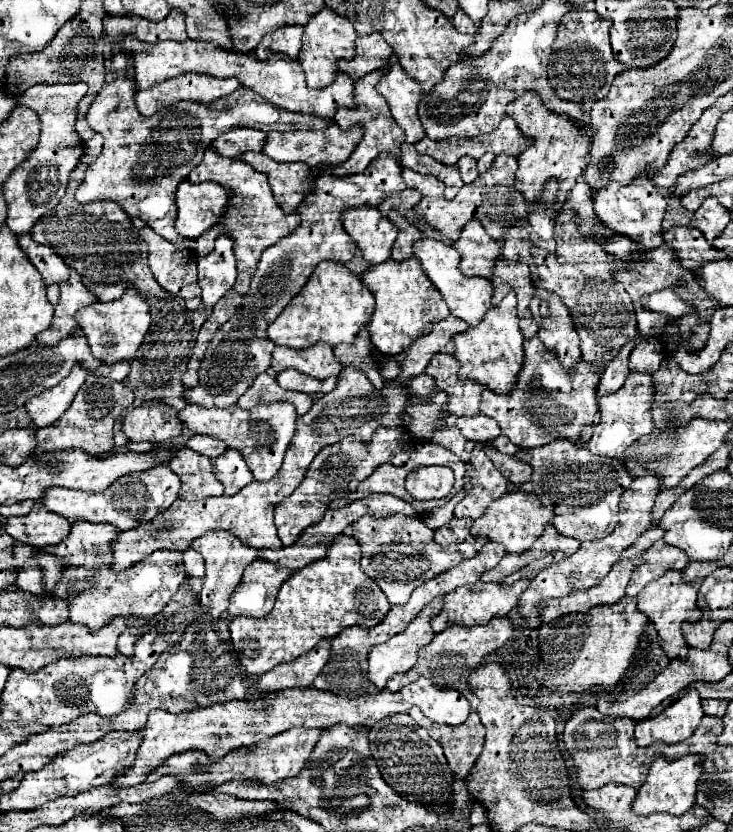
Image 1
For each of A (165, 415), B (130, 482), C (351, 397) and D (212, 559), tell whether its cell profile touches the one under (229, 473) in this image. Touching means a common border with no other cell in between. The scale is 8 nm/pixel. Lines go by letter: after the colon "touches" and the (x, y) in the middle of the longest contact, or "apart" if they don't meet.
A: apart
B: apart
C: touches (238, 491)
D: apart

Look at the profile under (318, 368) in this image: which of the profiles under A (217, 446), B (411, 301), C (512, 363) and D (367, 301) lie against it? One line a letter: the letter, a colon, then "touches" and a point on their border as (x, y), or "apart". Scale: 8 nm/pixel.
A: apart
B: apart
C: apart
D: touches (306, 346)

